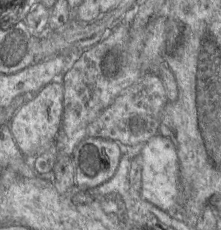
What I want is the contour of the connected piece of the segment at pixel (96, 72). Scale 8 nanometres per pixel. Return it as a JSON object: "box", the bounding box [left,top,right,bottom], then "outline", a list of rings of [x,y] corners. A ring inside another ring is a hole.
{"box":[55,16,166,157],"outline":[[[155,16],[143,29],[143,41],[132,39],[129,34],[129,18],[110,31],[99,43],[78,55],[60,76],[64,87],[63,115],[55,145],[59,157],[71,157],[77,145],[87,137],[87,128],[122,92],[126,91],[147,74],[157,74],[165,64],[166,17]]]}

